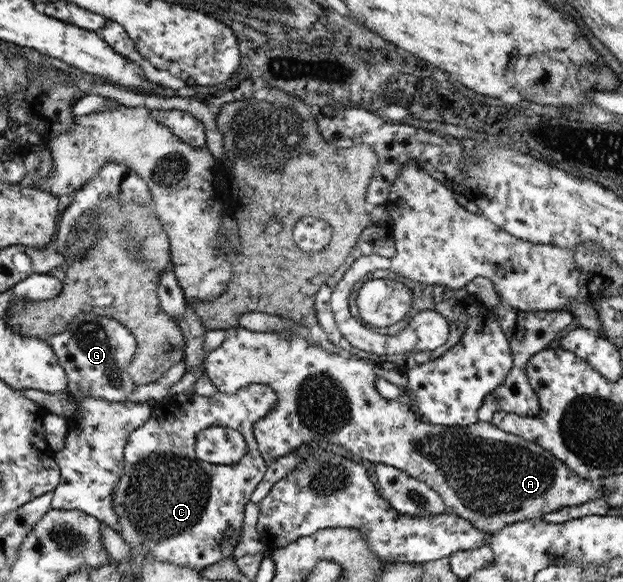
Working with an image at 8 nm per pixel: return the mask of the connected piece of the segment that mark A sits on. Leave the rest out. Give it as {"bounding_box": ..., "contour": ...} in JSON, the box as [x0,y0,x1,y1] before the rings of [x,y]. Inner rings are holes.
{"bounding_box":[204,326,606,536],"contour":[[[237,326],[227,329],[225,331],[225,338],[222,343],[220,343],[220,346],[206,352],[204,374],[208,376],[211,384],[220,393],[230,394],[238,392],[240,388],[243,388],[248,384],[264,384],[274,391],[276,394],[274,408],[268,411],[268,413],[260,418],[260,420],[255,421],[254,424],[255,441],[258,443],[260,457],[263,457],[265,463],[270,463],[279,459],[279,457],[282,457],[283,455],[290,454],[292,450],[298,447],[298,445],[302,445],[302,443],[310,443],[310,441],[326,441],[326,443],[342,446],[344,450],[348,451],[348,453],[351,453],[358,458],[360,457],[362,460],[395,466],[396,469],[402,470],[403,473],[410,475],[412,478],[427,483],[433,490],[439,493],[441,498],[443,498],[444,505],[447,506],[447,513],[456,514],[458,517],[464,518],[473,526],[476,526],[476,529],[484,531],[484,533],[491,536],[498,533],[505,525],[536,519],[544,514],[555,512],[562,508],[586,503],[587,501],[592,501],[593,499],[600,497],[606,492],[605,487],[600,486],[602,480],[590,481],[576,477],[570,469],[566,469],[566,465],[562,465],[549,451],[542,449],[540,446],[536,445],[536,443],[504,433],[503,430],[497,429],[488,421],[477,421],[475,424],[466,427],[448,427],[442,425],[428,425],[427,422],[418,420],[414,417],[414,413],[408,409],[406,404],[395,400],[384,399],[384,397],[380,396],[378,388],[376,388],[375,385],[375,375],[372,374],[372,369],[367,360],[356,357],[345,358],[336,355],[335,353],[330,353],[328,350],[325,350],[320,346],[315,346],[312,342],[300,337],[299,334],[292,330],[256,332],[255,330],[242,329]]]}

